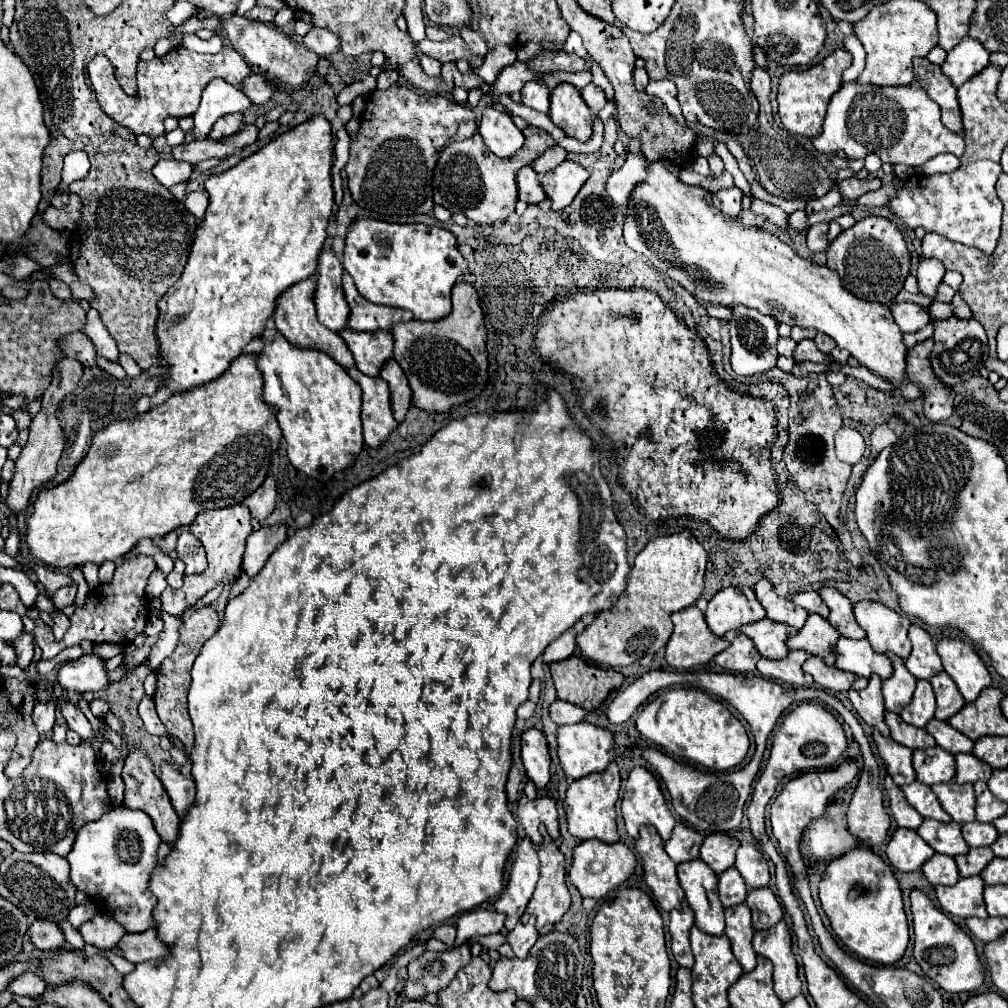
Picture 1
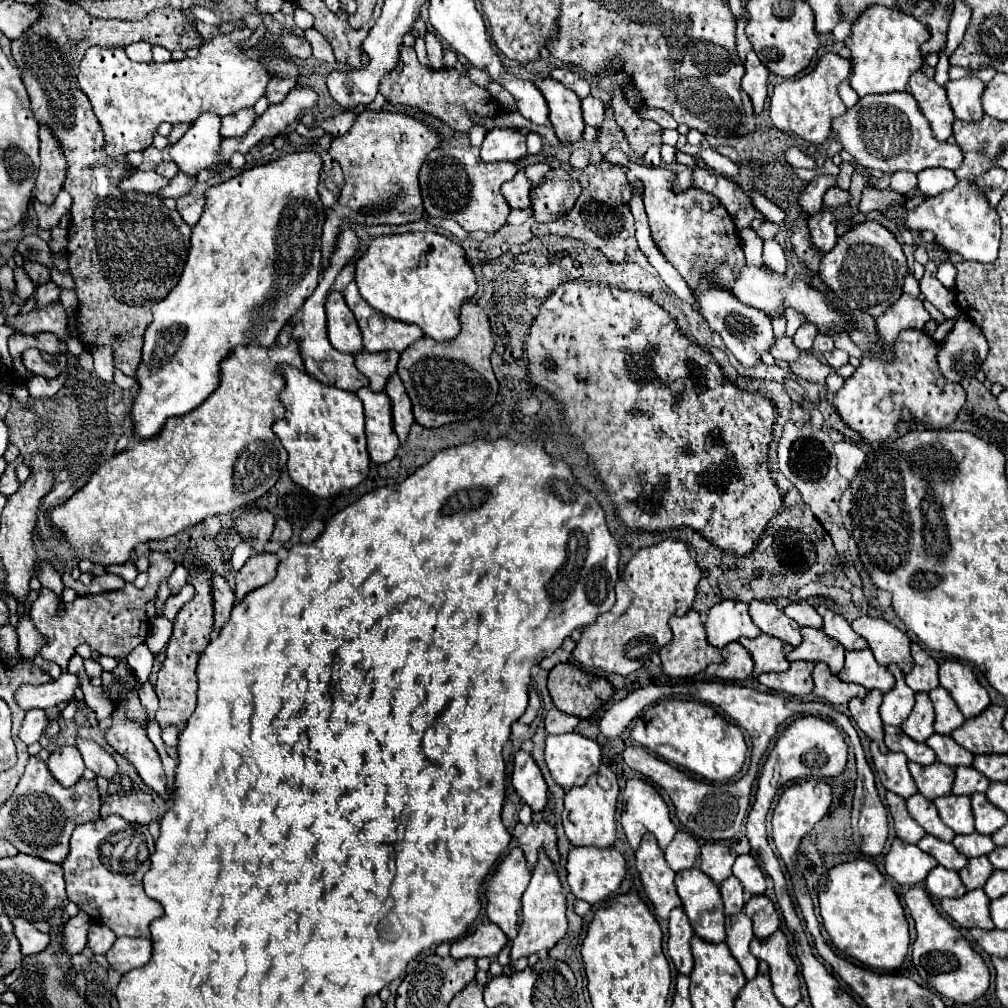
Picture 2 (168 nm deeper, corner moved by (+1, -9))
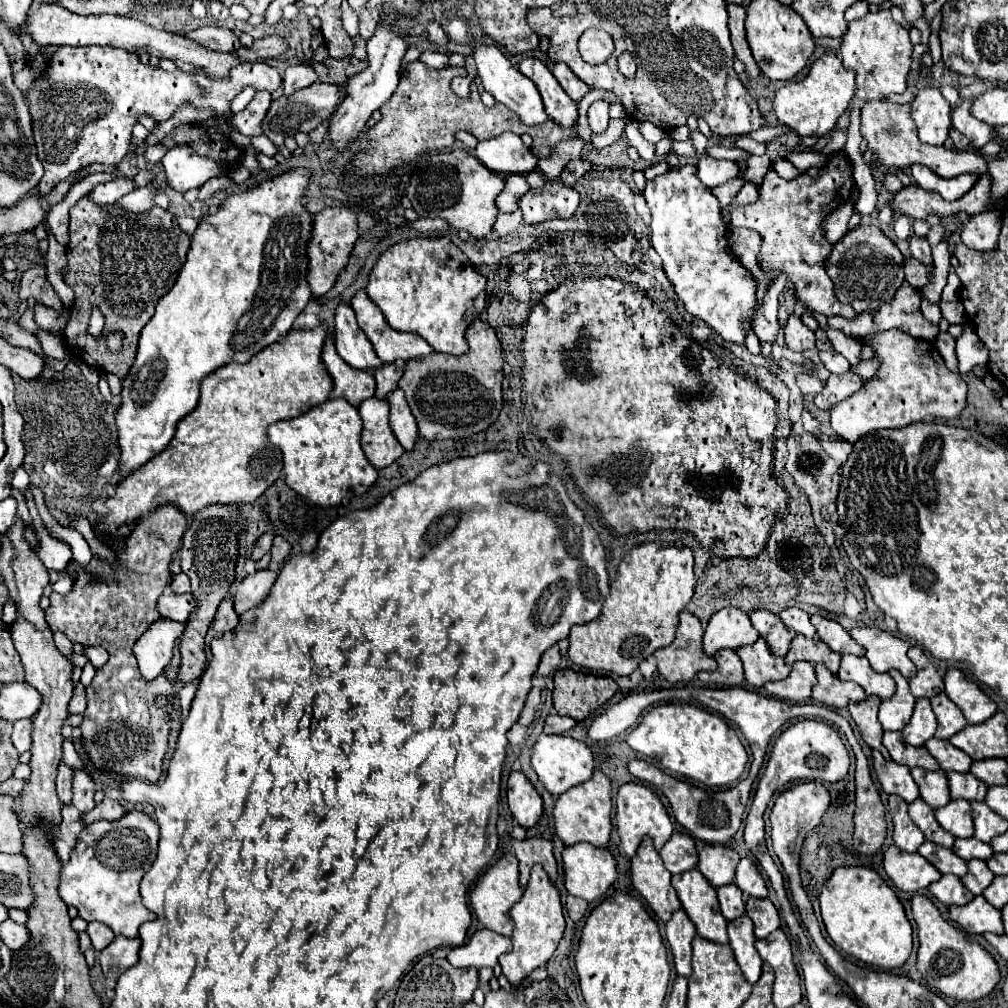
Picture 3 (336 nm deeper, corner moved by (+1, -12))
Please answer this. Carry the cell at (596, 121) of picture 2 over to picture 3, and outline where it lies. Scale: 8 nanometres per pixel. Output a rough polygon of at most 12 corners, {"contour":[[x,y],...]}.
{"contour":[[598,100],[588,108],[594,134],[608,126],[608,102]]}

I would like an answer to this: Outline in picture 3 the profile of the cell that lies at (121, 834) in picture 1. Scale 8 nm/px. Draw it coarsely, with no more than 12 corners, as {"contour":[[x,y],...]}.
{"contour":[[132,810],[92,822],[60,870],[86,922],[136,938],[156,918],[140,880],[158,824]]}

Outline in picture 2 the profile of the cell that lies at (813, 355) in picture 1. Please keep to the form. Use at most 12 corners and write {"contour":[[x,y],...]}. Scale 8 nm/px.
{"contour":[[788,335],[776,339],[770,355],[782,361],[796,361],[800,351]]}

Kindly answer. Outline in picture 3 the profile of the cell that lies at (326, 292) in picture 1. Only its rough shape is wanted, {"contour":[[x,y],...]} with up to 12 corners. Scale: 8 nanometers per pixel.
{"contour":[[348,304],[334,316],[336,350],[358,370],[382,366]]}

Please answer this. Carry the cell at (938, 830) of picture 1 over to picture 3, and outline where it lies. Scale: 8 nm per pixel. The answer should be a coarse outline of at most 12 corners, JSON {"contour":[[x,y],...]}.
{"contour":[[934,842],[918,848],[942,874],[964,876],[966,862]]}

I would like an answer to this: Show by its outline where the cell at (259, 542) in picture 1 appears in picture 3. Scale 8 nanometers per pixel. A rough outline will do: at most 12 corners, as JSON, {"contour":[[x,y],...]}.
{"contour":[[270,568],[256,570],[238,584],[236,612],[244,614],[268,596],[276,582]]}

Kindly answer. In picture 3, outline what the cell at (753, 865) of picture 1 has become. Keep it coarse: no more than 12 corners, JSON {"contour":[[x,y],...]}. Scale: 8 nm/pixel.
{"contour":[[750,858],[736,868],[736,886],[754,898],[766,898],[766,882]]}

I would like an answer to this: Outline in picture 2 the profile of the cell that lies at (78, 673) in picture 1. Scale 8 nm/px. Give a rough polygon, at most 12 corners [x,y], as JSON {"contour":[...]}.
{"contour":[[64,671],[44,685],[20,685],[16,703],[48,709],[74,699],[78,677]]}

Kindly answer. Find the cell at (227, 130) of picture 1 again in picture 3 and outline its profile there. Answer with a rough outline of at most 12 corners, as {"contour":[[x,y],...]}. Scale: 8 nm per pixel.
{"contour":[[256,92],[252,102],[230,118],[244,136],[262,134],[270,94]]}

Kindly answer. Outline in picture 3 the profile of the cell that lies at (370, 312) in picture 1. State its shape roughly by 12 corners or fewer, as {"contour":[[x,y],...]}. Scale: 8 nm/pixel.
{"contour":[[364,290],[350,302],[382,362],[434,352],[418,334],[398,332]]}

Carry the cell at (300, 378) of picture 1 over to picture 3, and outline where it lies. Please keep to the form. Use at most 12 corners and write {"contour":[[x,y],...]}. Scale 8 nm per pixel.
{"contour":[[344,398],[268,428],[286,484],[318,506],[376,468]]}

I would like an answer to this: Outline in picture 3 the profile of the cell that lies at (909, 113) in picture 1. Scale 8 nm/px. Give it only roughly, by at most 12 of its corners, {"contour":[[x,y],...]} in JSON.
{"contour":[[870,100],[860,134],[884,170],[986,174],[978,152],[918,140],[910,104]]}

